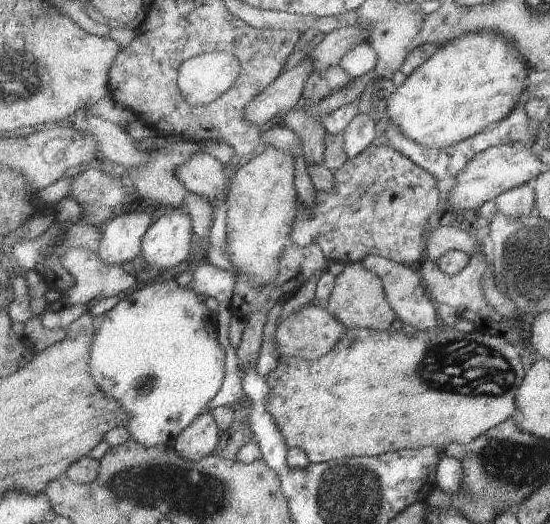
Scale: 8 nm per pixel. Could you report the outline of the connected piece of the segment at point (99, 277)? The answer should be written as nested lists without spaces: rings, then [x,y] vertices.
[[[89,248],[67,249],[61,258],[62,265],[76,279],[73,290],[63,298],[49,305],[44,305],[41,317],[44,325],[51,330],[68,330],[74,322],[77,322],[86,312],[88,307],[111,296],[119,296],[127,290],[131,290],[139,280],[129,267],[109,266],[103,259],[89,250]]]

